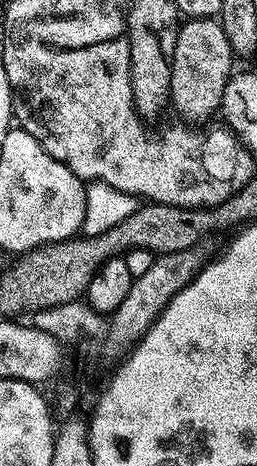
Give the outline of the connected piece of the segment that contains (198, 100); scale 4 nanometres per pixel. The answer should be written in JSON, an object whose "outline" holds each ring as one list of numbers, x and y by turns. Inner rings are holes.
{"outline":[[196,17,179,28,176,51,172,55,170,105,182,116,179,118,183,122,206,121,221,110,224,87,230,82,234,63,236,56,218,19]]}

